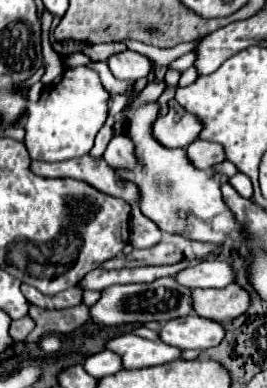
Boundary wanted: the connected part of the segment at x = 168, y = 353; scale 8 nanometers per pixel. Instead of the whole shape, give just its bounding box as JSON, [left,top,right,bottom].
[106,335,182,369]

